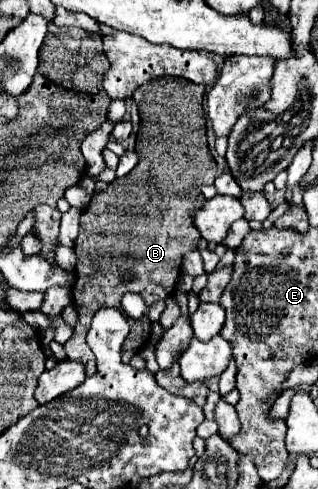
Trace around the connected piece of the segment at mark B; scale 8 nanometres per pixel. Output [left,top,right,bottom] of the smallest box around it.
[63,77,217,375]

